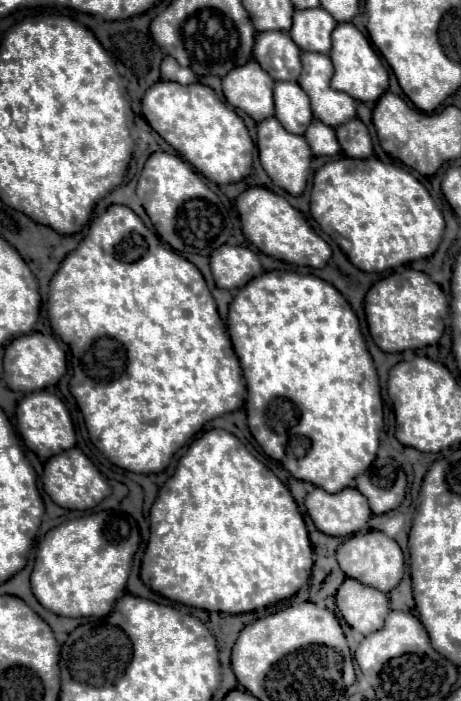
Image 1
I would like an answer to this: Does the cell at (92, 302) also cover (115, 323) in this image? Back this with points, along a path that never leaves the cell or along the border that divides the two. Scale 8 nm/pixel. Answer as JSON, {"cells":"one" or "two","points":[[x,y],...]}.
{"cells":"one","points":[[103,318]]}

